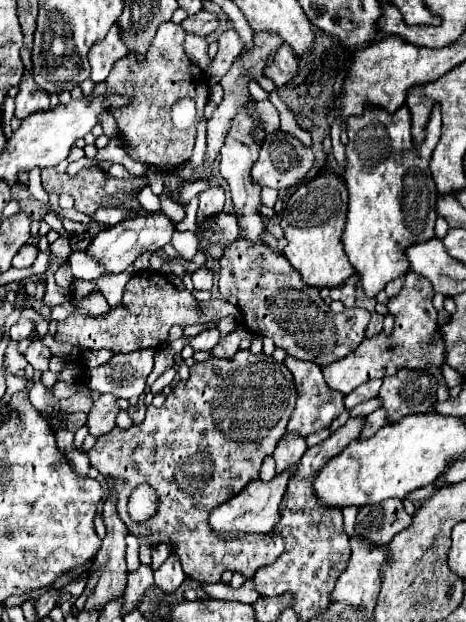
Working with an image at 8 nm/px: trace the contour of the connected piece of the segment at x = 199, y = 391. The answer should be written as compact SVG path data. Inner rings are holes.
M238 351L234 357L228 357L228 359L210 359L210 363L196 363L194 367L190 367L190 377L186 383L178 383L172 387L170 395L166 397L164 405L162 407L154 407L150 405L148 407L148 413L146 413L146 419L144 423L140 425L132 425L130 429L120 429L120 427L114 427L110 433L102 435L96 439L96 445L88 451L88 459L90 459L90 465L94 469L98 469L98 473L104 477L106 483L112 483L112 489L116 493L116 507L118 507L118 515L120 519L126 523L128 531L140 541L140 545L148 545L148 547L156 547L160 543L166 543L172 547L172 553L178 555L180 563L182 563L182 569L186 571L186 575L190 579L196 579L200 583L218 583L222 573L224 571L232 571L232 573L240 573L244 575L246 579L252 579L256 569L258 567L264 567L266 563L274 563L278 559L278 555L284 551L284 545L282 545L282 537L280 535L274 535L274 533L268 533L268 535L246 535L244 539L234 539L234 541L220 541L218 535L214 535L214 531L208 529L208 517L210 517L210 511L214 509L214 505L222 505L226 503L226 499L238 495L242 491L242 487L246 487L246 483L258 479L260 475L260 465L262 461L274 453L274 447L278 445L278 439L282 439L282 435L286 433L286 425L288 425L288 419L294 411L294 401L296 401L296 387L294 387L294 379L288 371L288 367L284 363L276 363L272 359L272 355L264 355L264 353L258 353L258 355L252 355L250 351ZM142 483L148 483L152 485L158 495L160 495L160 507L158 507L158 513L146 521L146 523L128 523L128 511L126 511L126 503L128 503L128 497L130 497L130 491L136 489L138 485Z

